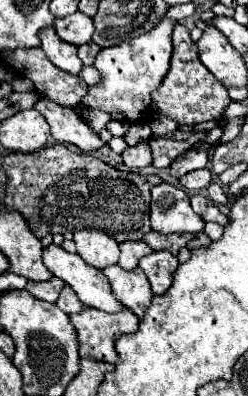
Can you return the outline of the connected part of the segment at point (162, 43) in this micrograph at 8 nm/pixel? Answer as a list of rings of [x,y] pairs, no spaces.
[[[163,18],[161,24],[151,28],[147,34],[121,42],[119,46],[103,48],[95,58],[95,68],[101,72],[101,82],[91,86],[87,96],[83,98],[83,106],[97,108],[113,116],[113,120],[127,122],[145,122],[151,108],[151,90],[159,88],[163,76],[169,72],[171,60],[171,32],[177,20]]]

